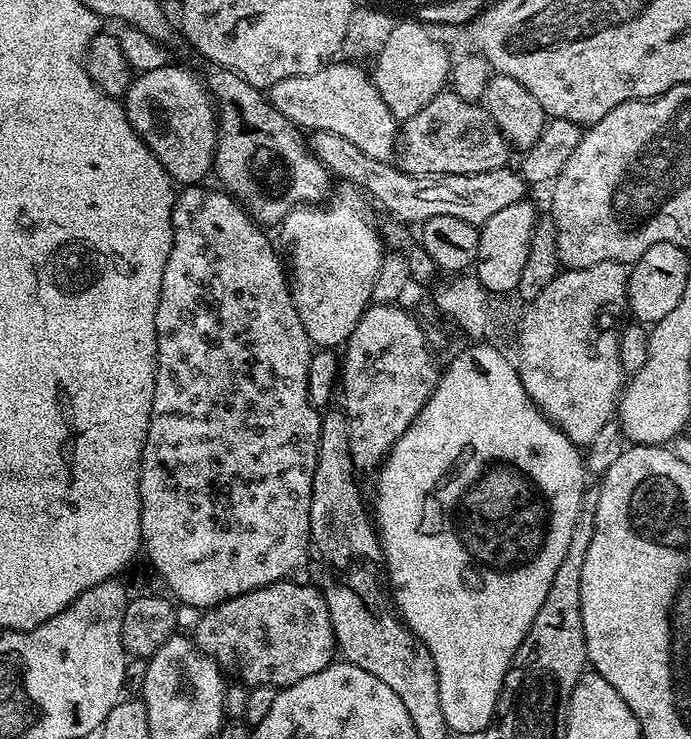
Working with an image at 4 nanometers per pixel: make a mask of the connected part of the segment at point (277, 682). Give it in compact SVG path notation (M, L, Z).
M292 578L279 580L201 611L194 635L196 647L216 661L225 673L237 672L248 686L268 685L279 690L294 682L302 682L302 678L310 678L310 674L318 674L318 670L333 663L338 652L330 610L319 587L311 588L308 584L295 584L294 581Z

